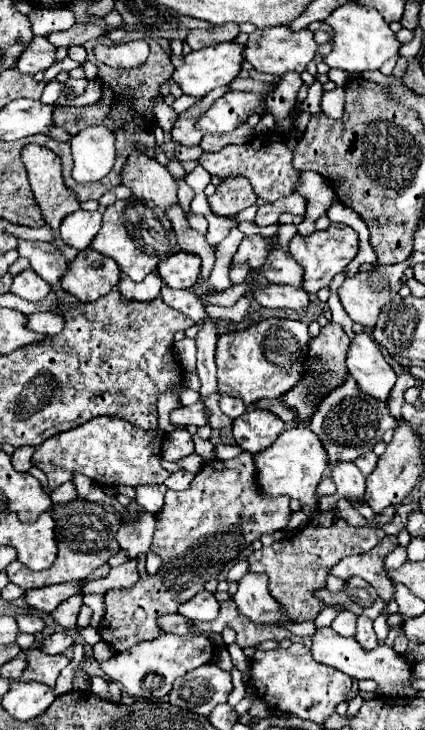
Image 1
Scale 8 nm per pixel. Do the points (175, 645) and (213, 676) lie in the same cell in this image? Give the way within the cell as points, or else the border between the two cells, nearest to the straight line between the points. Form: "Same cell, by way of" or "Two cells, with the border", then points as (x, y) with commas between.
Two cells, with the border (167, 698), (177, 679), (184, 676), (186, 672), (199, 668), (202, 664), (209, 664), (214, 661)

